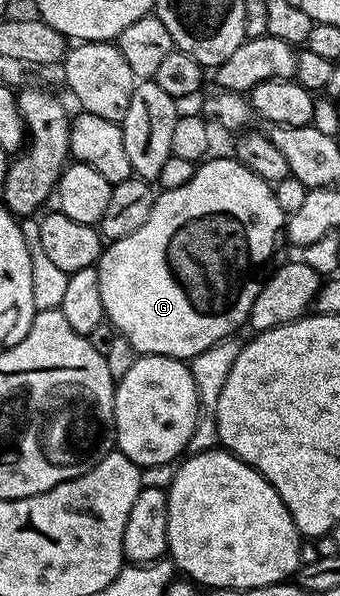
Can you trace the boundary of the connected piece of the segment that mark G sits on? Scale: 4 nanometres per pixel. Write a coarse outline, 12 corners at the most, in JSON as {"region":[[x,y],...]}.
{"region":[[207,157],[96,263],[105,321],[189,360],[247,325],[275,187]]}

